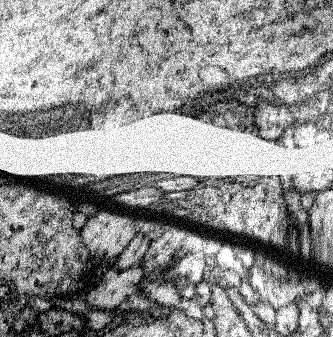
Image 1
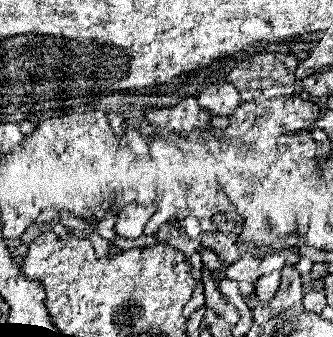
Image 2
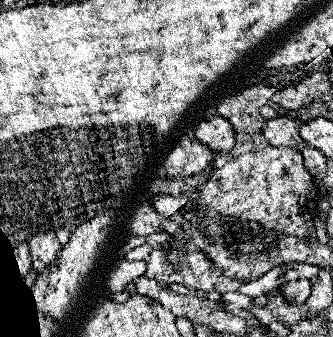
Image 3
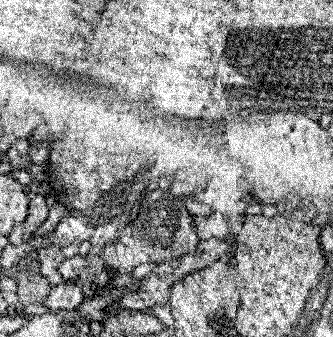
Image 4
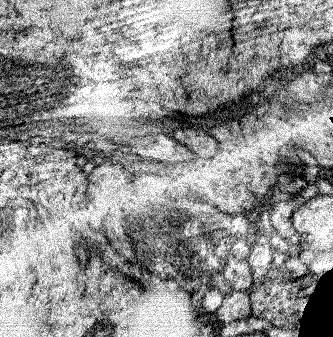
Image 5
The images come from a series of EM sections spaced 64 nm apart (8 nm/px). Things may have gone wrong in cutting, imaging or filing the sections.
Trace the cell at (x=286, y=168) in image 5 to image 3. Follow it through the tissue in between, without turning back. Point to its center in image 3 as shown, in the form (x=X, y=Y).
(x=282, y=132)

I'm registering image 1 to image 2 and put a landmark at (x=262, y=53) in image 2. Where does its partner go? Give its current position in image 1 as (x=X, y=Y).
(x=220, y=101)

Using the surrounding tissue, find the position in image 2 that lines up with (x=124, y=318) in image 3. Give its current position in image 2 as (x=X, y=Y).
(x=132, y=263)

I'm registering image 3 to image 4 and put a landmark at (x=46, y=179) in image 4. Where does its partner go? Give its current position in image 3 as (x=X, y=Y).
(x=318, y=194)

